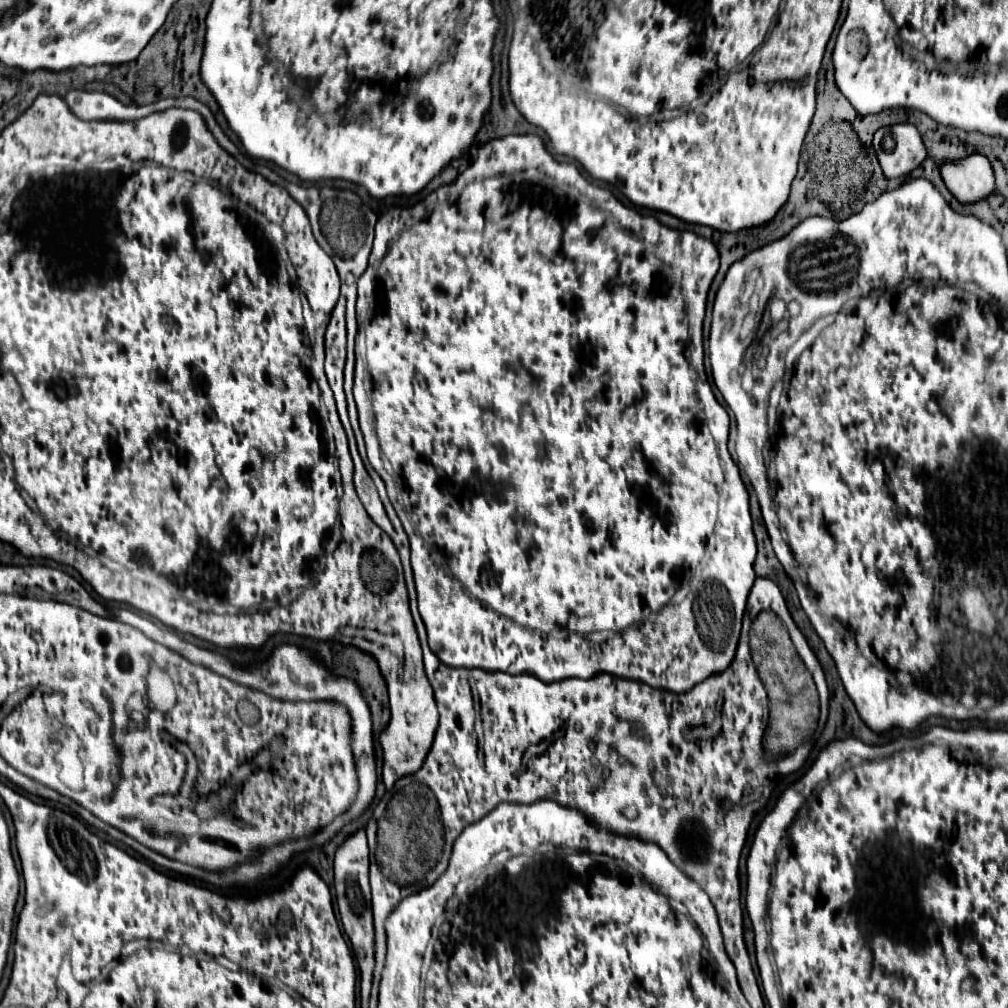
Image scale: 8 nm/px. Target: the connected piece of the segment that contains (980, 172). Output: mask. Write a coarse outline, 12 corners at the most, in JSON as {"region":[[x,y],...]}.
{"region":[[987,157],[943,161],[941,177],[961,203],[995,189]]}

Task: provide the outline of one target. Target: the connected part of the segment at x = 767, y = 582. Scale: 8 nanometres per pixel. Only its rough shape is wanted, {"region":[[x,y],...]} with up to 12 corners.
{"region":[[757,577],[749,593],[751,617],[765,609],[791,617],[779,587]]}

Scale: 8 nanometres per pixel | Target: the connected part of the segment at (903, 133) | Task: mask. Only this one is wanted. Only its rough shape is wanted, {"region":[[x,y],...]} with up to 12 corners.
{"region":[[911,123],[881,127],[873,145],[889,179],[927,157]]}

